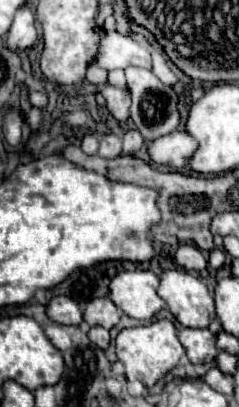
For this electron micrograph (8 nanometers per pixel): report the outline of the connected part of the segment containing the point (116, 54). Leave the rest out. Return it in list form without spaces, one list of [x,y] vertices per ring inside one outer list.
[[[105,32],[101,36],[99,50],[91,64],[105,68],[105,70],[117,70],[127,66],[145,66],[151,68],[149,50],[141,46],[139,42],[119,34],[119,32]]]

